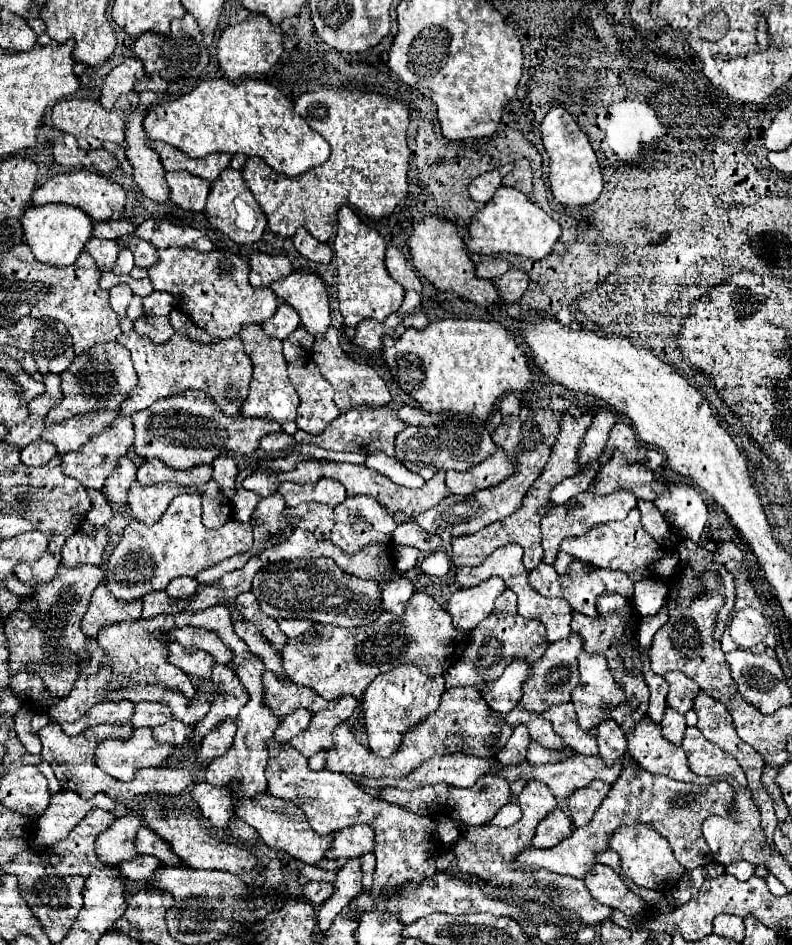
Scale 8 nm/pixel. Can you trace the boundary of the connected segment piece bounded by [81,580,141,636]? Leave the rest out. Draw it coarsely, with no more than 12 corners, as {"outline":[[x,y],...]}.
{"outline":[[107,580],[93,592],[81,630],[97,636],[103,624],[135,620],[141,600],[111,596]]}

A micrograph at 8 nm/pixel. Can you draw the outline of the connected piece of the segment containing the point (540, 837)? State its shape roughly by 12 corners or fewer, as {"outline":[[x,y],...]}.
{"outline":[[561,808],[537,824],[533,846],[553,848],[573,832]]}

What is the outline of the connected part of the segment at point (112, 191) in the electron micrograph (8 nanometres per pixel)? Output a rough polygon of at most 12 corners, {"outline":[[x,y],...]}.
{"outline":[[89,170],[57,174],[35,206],[69,204],[101,222],[125,208],[125,190]]}

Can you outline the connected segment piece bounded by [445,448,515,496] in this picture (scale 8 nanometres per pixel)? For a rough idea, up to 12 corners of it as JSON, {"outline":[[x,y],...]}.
{"outline":[[503,448],[467,472],[447,472],[451,494],[503,482],[515,466]]}

